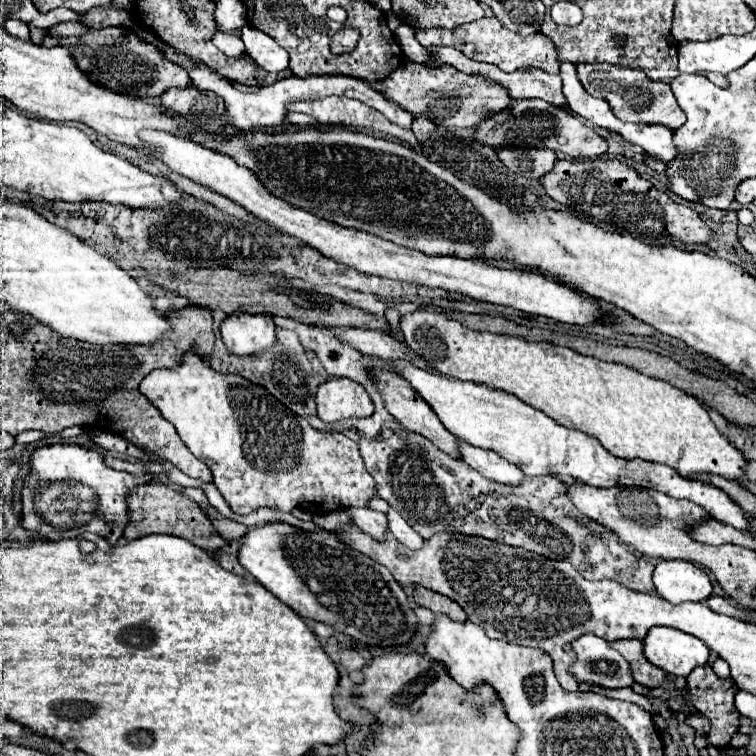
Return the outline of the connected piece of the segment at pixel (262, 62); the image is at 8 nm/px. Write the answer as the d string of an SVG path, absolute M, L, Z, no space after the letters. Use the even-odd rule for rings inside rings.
M245 26L243 34L241 34L243 42L245 42L245 52L265 70L265 72L273 72L279 74L287 68L289 64L289 54L283 52L283 48L279 48L279 44L269 38L267 34L263 34L261 30L253 28L253 26Z

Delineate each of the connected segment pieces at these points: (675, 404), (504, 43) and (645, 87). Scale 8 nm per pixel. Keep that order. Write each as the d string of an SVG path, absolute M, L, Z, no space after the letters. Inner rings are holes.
M419 308L415 312L403 314L399 320L399 328L405 336L407 346L417 356L421 356L429 364L429 368L457 380L475 380L477 384L515 394L519 400L541 410L557 424L577 428L589 436L595 436L607 450L611 450L611 454L619 458L641 458L669 464L685 478L689 478L693 472L711 472L735 482L741 482L745 478L743 468L747 462L741 452L715 428L697 398L685 394L669 382L645 376L629 366L589 358L575 350L561 348L549 342L529 342L521 336L471 330L459 320L431 308Z
M495 16L471 22L471 24L461 24L453 30L443 30L443 28L417 30L417 40L421 42L421 46L451 46L451 48L463 52L467 58L495 64L503 72L515 72L519 68L531 66L531 68L539 68L539 70L549 72L549 74L559 74L557 50L545 34L521 38L515 32L509 32L507 28L503 28Z
M577 64L577 76L583 88L595 96L605 98L623 122L645 122L645 124L665 124L673 130L681 128L685 124L685 114L679 108L671 86L665 82L653 82L645 76L641 70L625 68L625 66L613 66L613 64ZM635 92L639 92L635 96Z

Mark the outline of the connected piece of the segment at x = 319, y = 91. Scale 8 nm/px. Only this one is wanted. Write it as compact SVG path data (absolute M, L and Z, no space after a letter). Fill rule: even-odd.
M209 70L209 82L211 82L211 88L223 88L225 92L225 108L227 108L227 116L229 116L229 122L233 122L233 126L241 132L255 132L255 130L269 130L269 128L279 128L283 126L285 122L285 114L287 114L287 108L285 104L287 102L297 102L297 100L305 100L305 98L325 98L325 96L331 96L331 94L337 94L337 96L347 96L347 98L355 98L355 100L361 100L361 102L367 102L371 108L379 110L381 114L385 114L389 120L393 120L397 126L401 128L411 128L411 122L413 122L413 116L409 112L405 112L399 104L395 104L393 100L385 100L385 96L371 84L367 82L361 82L357 78L349 78L349 76L341 76L341 74L329 74L329 76L307 76L307 78L297 78L297 76L291 76L291 78L283 78L283 80L277 80L275 84L271 86L261 86L259 90L251 92L251 94L245 94L245 92L239 92L231 86L231 82L227 78L223 78L221 74Z

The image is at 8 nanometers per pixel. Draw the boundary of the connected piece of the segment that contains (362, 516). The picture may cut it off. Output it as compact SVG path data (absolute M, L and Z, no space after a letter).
M351 508L349 514L353 516L353 522L357 524L357 528L367 532L373 540L385 538L387 516L383 512L377 512L377 510L371 510L371 508Z

